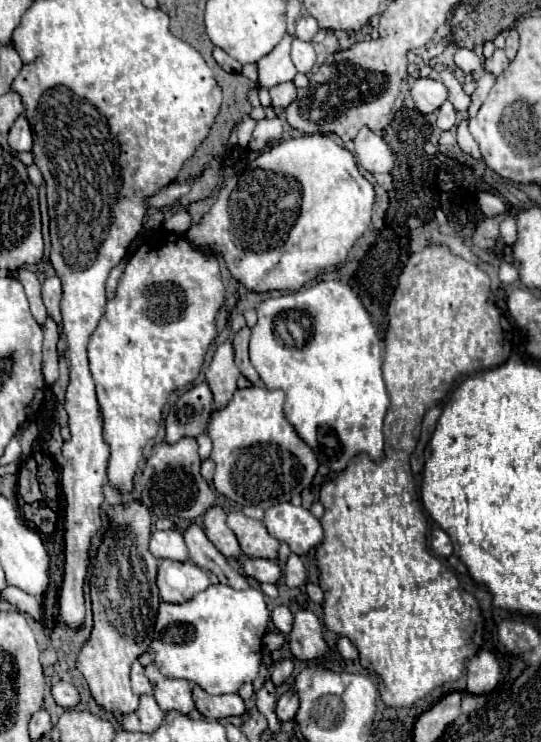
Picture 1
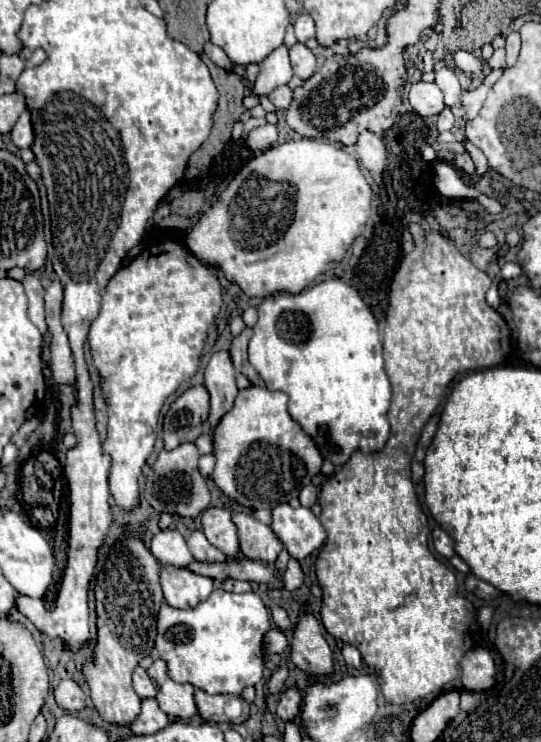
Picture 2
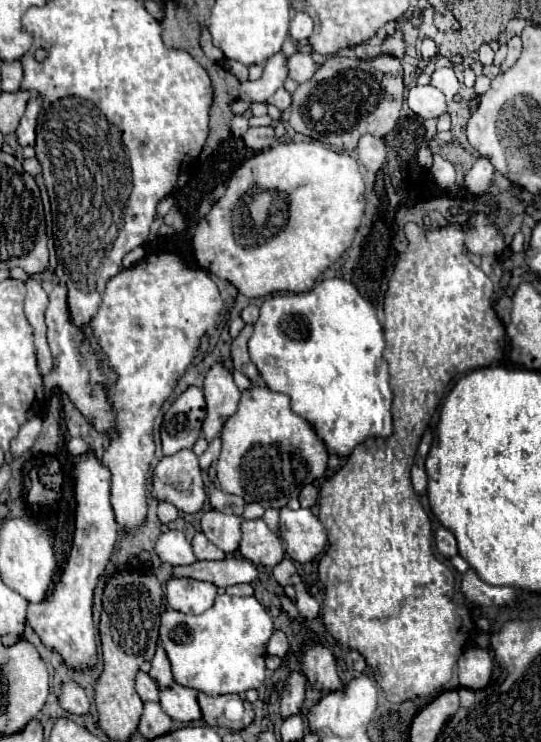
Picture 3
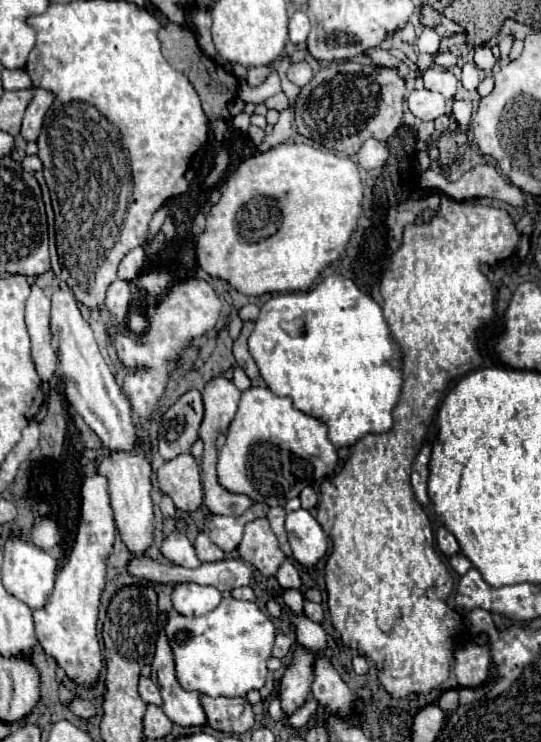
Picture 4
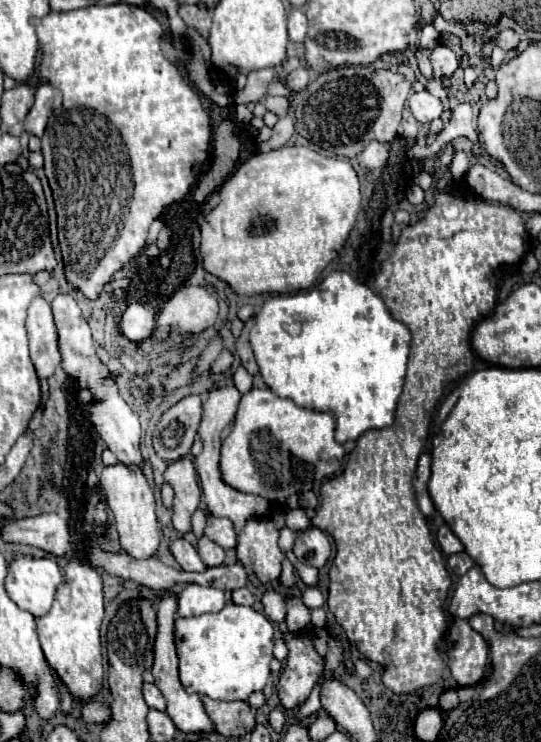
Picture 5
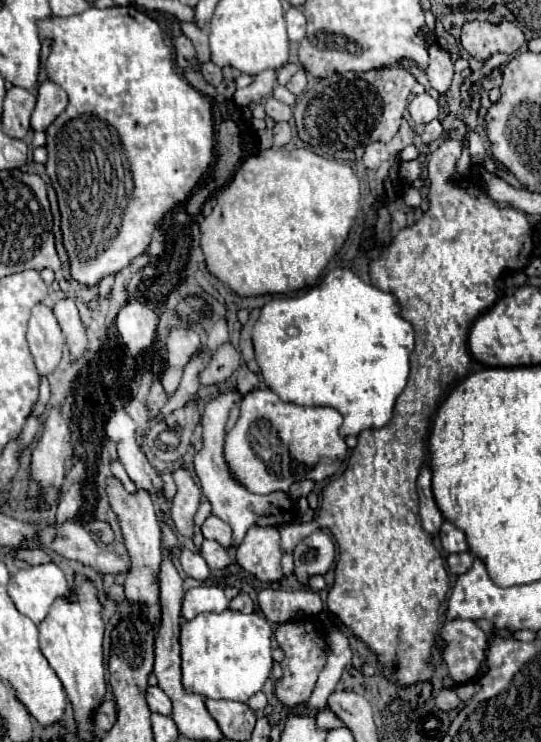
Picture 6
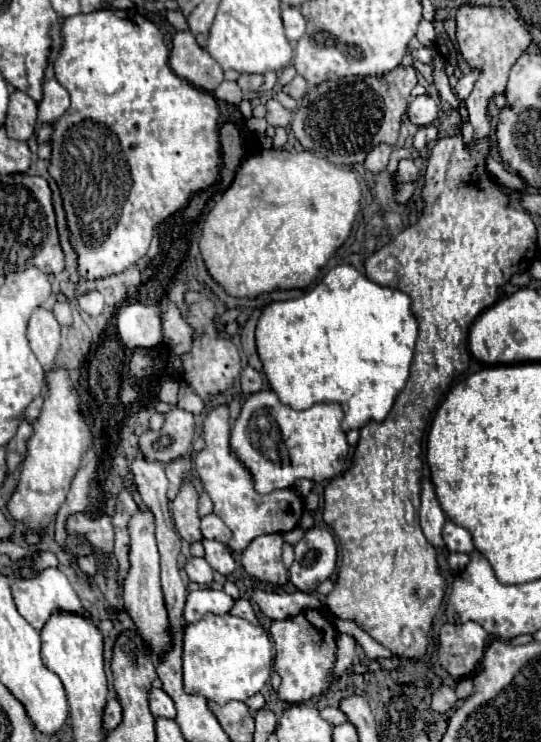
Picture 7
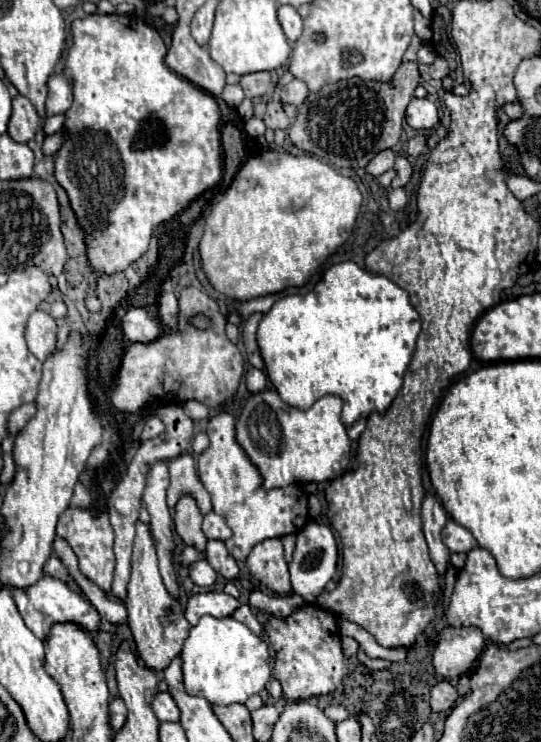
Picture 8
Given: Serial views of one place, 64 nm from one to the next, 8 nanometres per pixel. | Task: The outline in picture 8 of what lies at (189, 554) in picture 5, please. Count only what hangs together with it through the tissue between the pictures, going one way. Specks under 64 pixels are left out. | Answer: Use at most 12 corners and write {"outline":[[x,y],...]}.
{"outline":[[206,560],[188,566],[190,580],[212,586],[216,572]]}

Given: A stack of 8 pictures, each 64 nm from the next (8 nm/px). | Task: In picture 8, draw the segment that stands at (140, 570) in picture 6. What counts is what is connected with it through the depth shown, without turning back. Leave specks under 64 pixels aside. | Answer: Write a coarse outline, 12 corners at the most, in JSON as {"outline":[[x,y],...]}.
{"outline":[[136,522],[126,610],[138,656],[164,670],[188,638]]}

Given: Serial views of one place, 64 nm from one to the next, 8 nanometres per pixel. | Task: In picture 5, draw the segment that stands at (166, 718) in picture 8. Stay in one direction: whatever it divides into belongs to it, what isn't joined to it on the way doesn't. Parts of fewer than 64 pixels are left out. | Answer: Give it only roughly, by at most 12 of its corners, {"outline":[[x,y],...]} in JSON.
{"outline":[[144,682],[142,692],[150,708],[166,710],[166,700],[154,684]]}

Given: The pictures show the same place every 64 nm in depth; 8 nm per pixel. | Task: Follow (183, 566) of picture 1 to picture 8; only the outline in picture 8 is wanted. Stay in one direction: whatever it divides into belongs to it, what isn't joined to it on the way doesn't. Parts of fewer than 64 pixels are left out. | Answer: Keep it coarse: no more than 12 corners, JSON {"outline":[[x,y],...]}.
{"outline":[[224,592],[192,594],[186,620],[200,616],[232,616],[240,602]]}

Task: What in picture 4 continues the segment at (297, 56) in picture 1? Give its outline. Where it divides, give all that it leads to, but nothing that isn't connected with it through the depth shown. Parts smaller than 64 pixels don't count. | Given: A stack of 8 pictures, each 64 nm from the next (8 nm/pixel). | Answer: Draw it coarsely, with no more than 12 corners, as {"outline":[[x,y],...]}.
{"outline":[[306,60],[292,62],[286,76],[304,86],[314,76]]}

